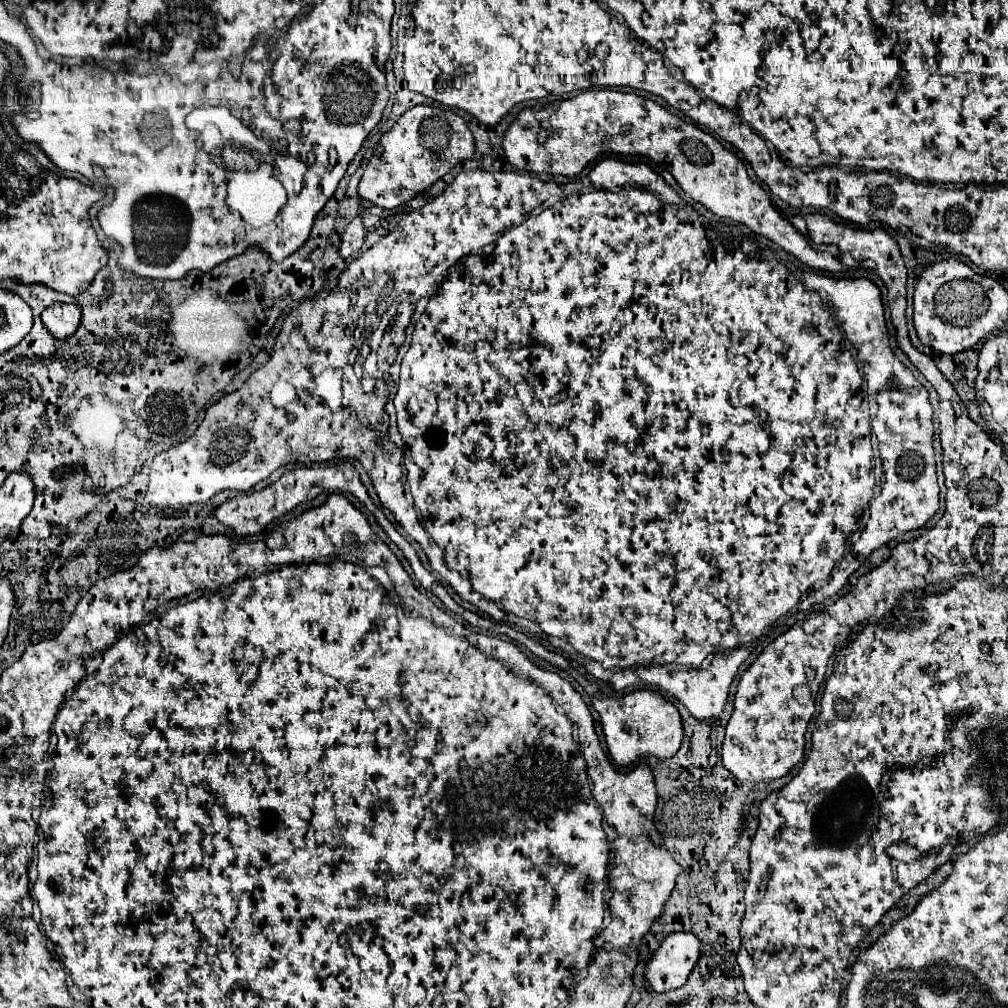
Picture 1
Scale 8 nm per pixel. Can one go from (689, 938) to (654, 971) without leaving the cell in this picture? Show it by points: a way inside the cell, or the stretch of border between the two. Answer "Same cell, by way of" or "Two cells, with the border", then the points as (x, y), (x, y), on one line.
Same cell, by way of (660, 965)

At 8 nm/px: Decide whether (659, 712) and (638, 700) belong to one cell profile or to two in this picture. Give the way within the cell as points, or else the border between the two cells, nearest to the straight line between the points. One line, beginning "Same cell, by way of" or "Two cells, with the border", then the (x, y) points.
Same cell, by way of (649, 709)

